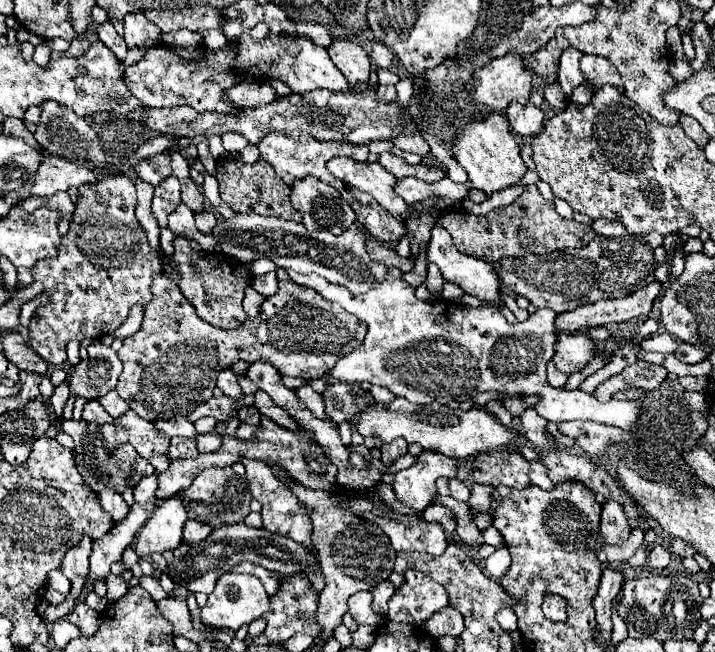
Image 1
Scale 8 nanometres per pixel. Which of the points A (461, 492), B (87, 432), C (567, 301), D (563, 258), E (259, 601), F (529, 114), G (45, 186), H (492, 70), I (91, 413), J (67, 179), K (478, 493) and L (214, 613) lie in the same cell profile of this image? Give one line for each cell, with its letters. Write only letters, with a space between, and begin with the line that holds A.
A
B
C D
E L
F
G J
H
I
K

